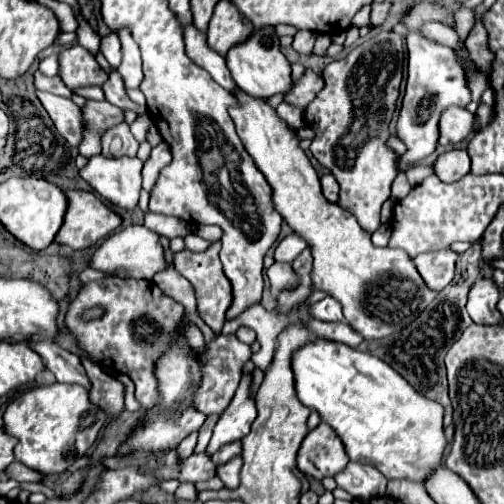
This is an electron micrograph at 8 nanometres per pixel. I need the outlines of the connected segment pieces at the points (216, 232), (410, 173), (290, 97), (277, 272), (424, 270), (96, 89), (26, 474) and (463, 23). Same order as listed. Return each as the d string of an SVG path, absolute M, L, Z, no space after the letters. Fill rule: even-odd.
M196 225L194 233L196 233L196 235L200 235L202 239L210 241L210 243L220 241L220 239L222 239L222 235L224 235L224 233L222 233L222 229L220 229L218 225Z
M418 165L418 167L410 167L410 169L406 171L406 177L408 177L410 185L414 187L414 185L418 185L418 183L422 181L422 177L428 177L430 173L432 173L432 167L424 167L424 165Z
M306 71L298 81L298 93L288 93L284 101L305 110L306 105L316 97L316 93L324 87L324 79L312 71Z
M274 261L274 265L266 271L268 279L270 279L270 285L274 291L284 291L284 289L290 289L298 283L298 277L294 275L290 263L278 263Z
M442 249L418 255L414 265L432 291L442 291L454 279L456 259L458 255L452 249Z
M99 86L82 87L82 89L76 89L76 93L78 93L78 95L82 95L84 99L91 99L91 100L105 99L104 91L102 87Z
M12 461L10 467L4 471L8 479L14 479L18 483L34 483L34 481L42 481L42 473L34 471L34 469L28 469L26 465L18 463L18 461Z
M458 9L456 11L456 33L460 37L460 41L464 43L468 37L468 31L474 27L474 9Z

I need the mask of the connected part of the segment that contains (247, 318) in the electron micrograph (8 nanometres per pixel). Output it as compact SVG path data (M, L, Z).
M256 303L254 307L244 311L240 319L226 321L222 327L222 333L224 335L234 333L240 325L248 325L250 329L254 329L258 335L258 343L260 343L260 351L256 353L256 367L264 371L270 365L270 359L274 357L274 341L278 333L286 327L286 323L288 323L288 317L266 311L260 303Z

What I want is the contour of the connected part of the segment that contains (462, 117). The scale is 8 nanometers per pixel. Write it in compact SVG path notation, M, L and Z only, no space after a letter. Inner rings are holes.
M448 107L442 111L440 115L440 137L438 137L438 145L448 147L448 145L456 145L462 139L466 139L472 133L472 123L474 123L474 115L470 111L466 111L464 107Z

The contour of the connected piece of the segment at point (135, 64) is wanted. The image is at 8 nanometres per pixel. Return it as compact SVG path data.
M122 29L122 31L118 31L118 35L120 35L120 41L122 41L122 53L124 53L124 59L122 59L122 65L118 67L118 73L124 77L128 89L140 89L140 83L142 83L142 77L144 77L142 75L140 49L134 43L130 31Z

